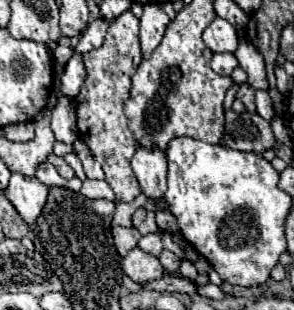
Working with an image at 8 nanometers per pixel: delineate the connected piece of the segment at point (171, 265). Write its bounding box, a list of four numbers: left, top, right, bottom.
[158,250,180,272]

